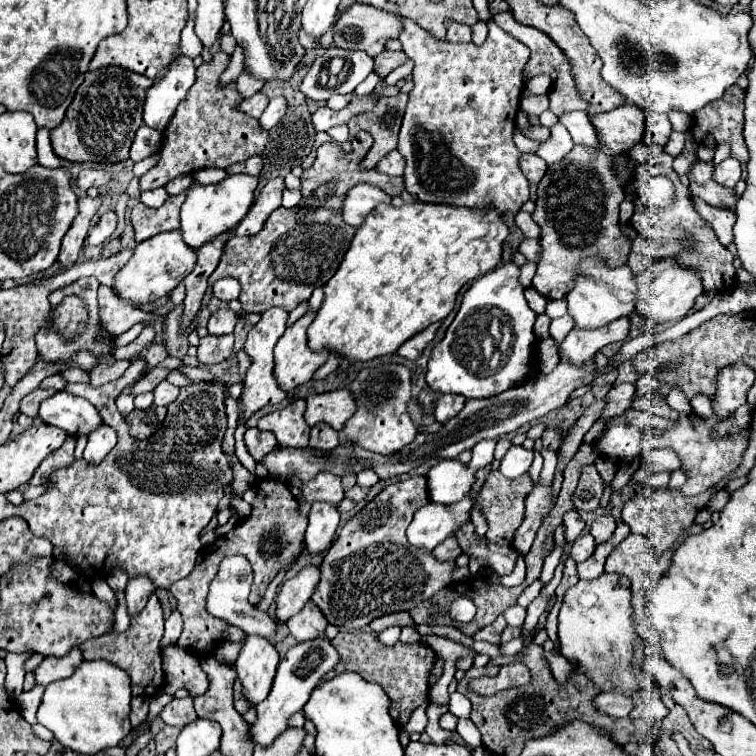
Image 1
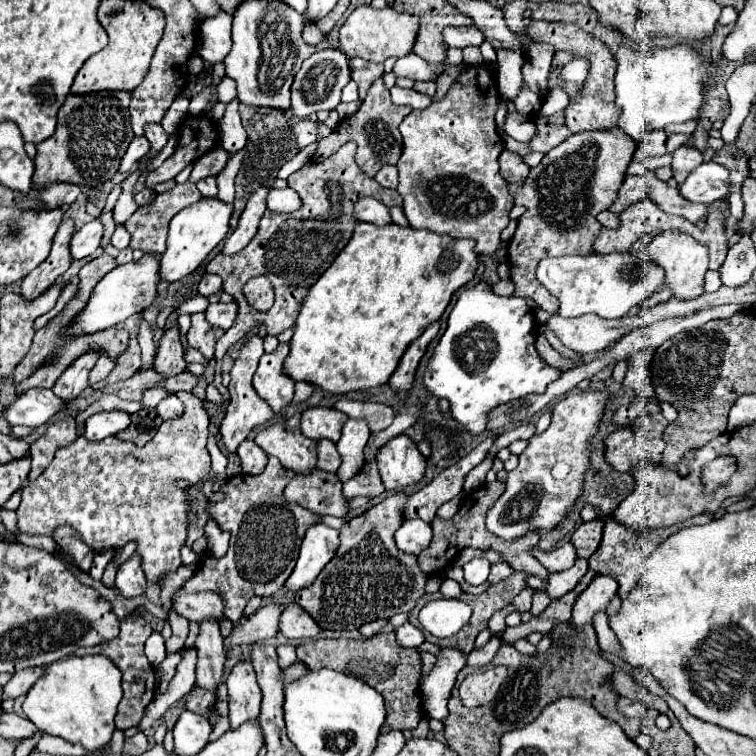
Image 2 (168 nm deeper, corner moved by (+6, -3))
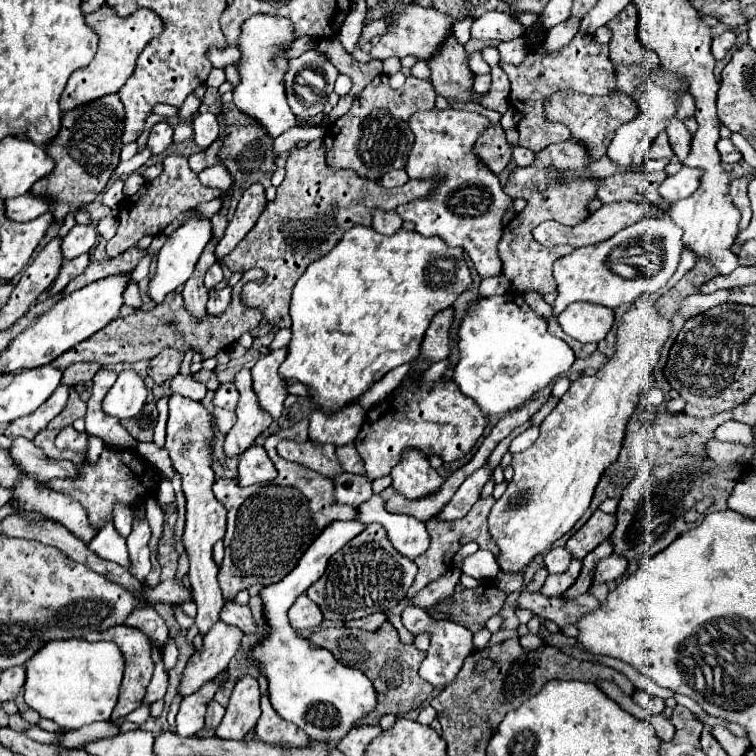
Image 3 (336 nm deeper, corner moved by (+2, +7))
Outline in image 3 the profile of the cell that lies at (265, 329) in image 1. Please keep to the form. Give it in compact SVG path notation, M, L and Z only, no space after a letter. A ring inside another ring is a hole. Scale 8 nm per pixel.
M247 368L239 370L235 376L235 386L239 390L237 402L237 422L231 432L225 436L223 452L227 458L241 456L249 446L253 446L255 438L263 434L271 426L271 418L263 412L255 400L255 392L251 388L251 372Z

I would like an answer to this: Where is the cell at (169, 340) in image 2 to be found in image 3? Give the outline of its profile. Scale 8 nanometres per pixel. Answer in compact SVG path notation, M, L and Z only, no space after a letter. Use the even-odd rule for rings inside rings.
M167 348L167 350L163 350L155 360L149 362L149 366L147 366L147 376L149 376L155 384L163 384L165 380L171 380L175 374L179 374L181 362L183 362L183 354Z

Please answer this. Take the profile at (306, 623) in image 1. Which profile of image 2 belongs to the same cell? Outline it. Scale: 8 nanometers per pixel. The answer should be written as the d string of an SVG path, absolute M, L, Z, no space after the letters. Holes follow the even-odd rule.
M289 604L289 608L281 614L279 630L289 640L301 640L301 638L315 638L321 628L299 604Z

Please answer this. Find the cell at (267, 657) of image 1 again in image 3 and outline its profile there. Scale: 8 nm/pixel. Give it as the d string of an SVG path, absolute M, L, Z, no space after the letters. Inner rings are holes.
M241 678L231 694L227 712L215 730L217 738L223 740L243 740L257 724L261 716L259 708L259 684L255 678Z

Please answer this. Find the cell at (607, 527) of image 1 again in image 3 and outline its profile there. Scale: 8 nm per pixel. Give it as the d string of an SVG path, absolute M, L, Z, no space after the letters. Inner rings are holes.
M595 510L593 516L587 520L583 528L579 528L569 540L567 540L567 550L575 560L583 560L597 544L607 540L613 530L615 530L617 518L613 514L605 514L601 510Z

